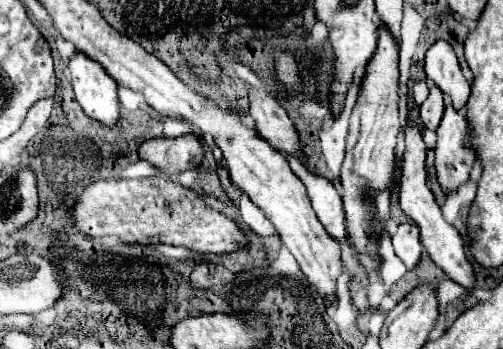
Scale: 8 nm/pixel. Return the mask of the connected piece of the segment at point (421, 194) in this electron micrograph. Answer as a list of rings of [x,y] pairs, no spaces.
[[[408,118],[408,122],[404,122],[402,126],[402,154],[398,154],[400,162],[402,162],[402,170],[400,170],[400,178],[398,178],[398,202],[402,212],[420,228],[420,238],[422,238],[422,246],[426,248],[426,252],[430,254],[430,258],[448,274],[448,278],[452,278],[454,282],[458,282],[464,288],[472,288],[474,286],[474,272],[472,266],[466,258],[464,252],[464,242],[458,234],[458,230],[448,224],[442,218],[442,212],[438,208],[438,204],[434,202],[434,196],[430,192],[430,188],[426,186],[426,172],[424,172],[424,160],[426,160],[426,144],[422,140],[422,130],[416,122],[412,122]]]

